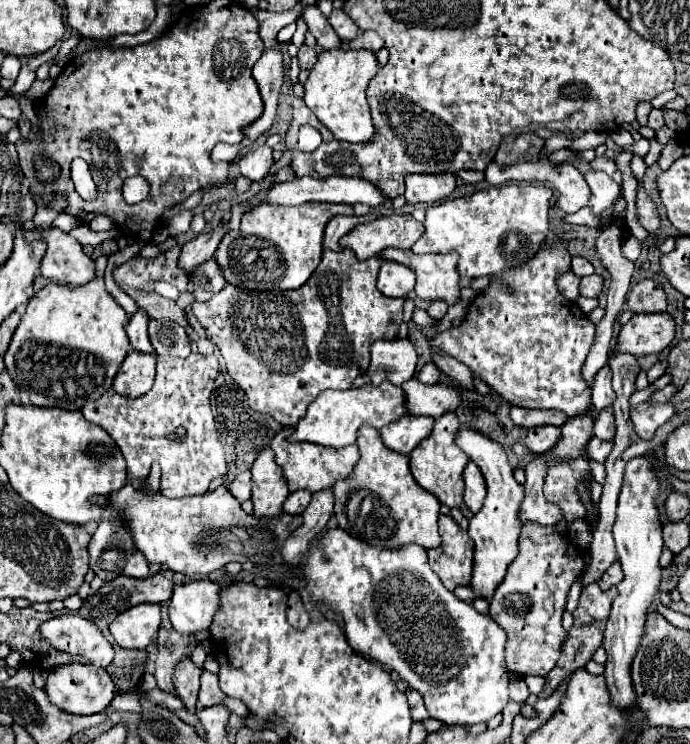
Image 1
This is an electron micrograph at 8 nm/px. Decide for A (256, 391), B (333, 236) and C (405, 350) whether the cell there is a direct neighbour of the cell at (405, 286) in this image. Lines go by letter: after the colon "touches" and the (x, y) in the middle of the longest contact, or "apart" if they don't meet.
A: touches (378, 288)
B: apart
C: apart

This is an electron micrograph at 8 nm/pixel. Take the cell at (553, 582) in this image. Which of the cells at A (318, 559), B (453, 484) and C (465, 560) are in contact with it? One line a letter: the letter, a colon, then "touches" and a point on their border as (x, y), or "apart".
A: touches (504, 643)
B: apart
C: apart

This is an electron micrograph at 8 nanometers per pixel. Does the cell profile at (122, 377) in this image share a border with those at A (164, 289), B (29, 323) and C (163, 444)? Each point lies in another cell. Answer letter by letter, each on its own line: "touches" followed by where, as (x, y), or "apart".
A: apart
B: touches (119, 366)
C: touches (141, 394)

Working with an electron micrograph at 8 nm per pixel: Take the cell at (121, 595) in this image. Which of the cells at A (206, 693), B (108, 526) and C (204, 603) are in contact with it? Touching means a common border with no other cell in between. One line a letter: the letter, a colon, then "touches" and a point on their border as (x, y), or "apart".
A: apart
B: touches (127, 576)
C: touches (171, 594)

